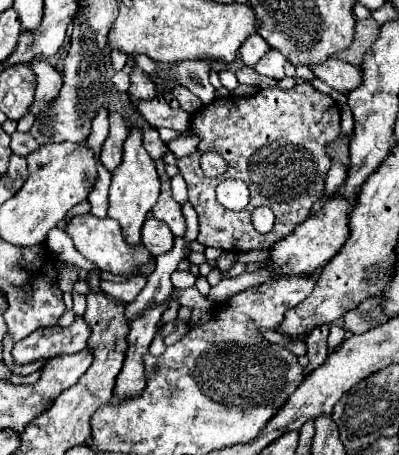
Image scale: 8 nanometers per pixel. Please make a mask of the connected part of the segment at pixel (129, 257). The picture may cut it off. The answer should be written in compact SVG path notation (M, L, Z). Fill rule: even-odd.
M84 214L84 216L72 216L70 222L66 224L66 234L72 238L74 248L94 264L98 264L102 270L108 270L112 274L138 274L138 268L142 264L152 262L150 252L140 244L140 246L130 246L120 230L120 224L112 218L96 218L94 214Z

